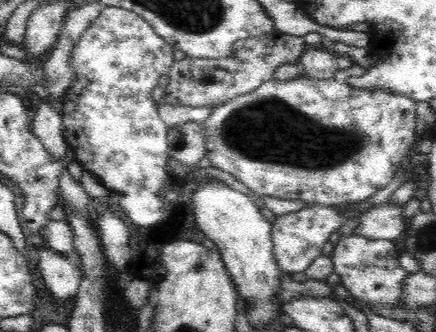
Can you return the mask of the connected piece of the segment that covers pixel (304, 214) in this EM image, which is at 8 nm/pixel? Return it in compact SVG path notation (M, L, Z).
M320 204L306 205L297 212L276 216L276 220L272 223L271 239L273 254L281 271L284 275L286 273L304 273L316 257L320 257L329 250L328 240L332 233L338 232L346 221L359 216L356 212L346 216L346 214L340 214L340 210L336 206Z

